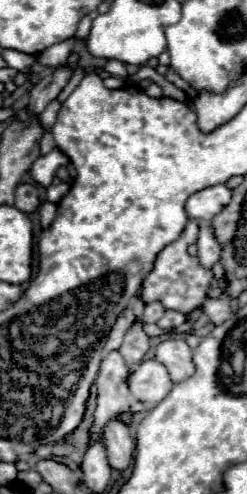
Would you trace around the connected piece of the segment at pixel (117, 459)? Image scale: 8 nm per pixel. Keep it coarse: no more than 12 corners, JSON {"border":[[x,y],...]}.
{"border":[[112,420],[104,430],[110,466],[132,464],[134,440],[126,424]]}

